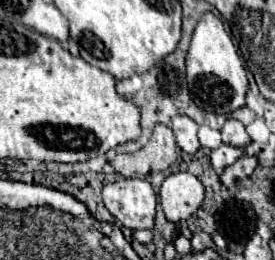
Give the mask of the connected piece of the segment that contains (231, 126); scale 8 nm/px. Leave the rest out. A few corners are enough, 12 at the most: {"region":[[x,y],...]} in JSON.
{"region":[[228,118],[222,126],[222,142],[246,146],[250,136],[242,122]]}

